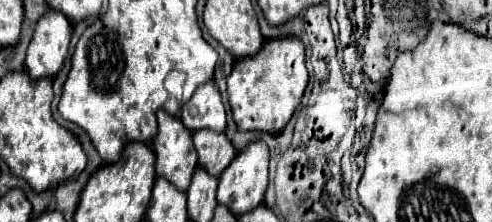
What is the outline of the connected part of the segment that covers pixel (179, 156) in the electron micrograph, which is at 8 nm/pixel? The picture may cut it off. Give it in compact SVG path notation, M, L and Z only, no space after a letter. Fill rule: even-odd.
M163 109L157 113L157 123L159 133L153 139L157 175L171 181L179 191L187 191L191 175L197 167L197 153L191 141L191 131L179 121L179 117L173 117Z

